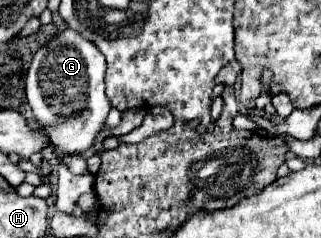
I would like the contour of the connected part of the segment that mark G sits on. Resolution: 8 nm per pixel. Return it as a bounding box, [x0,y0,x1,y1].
[26,28,110,158]

